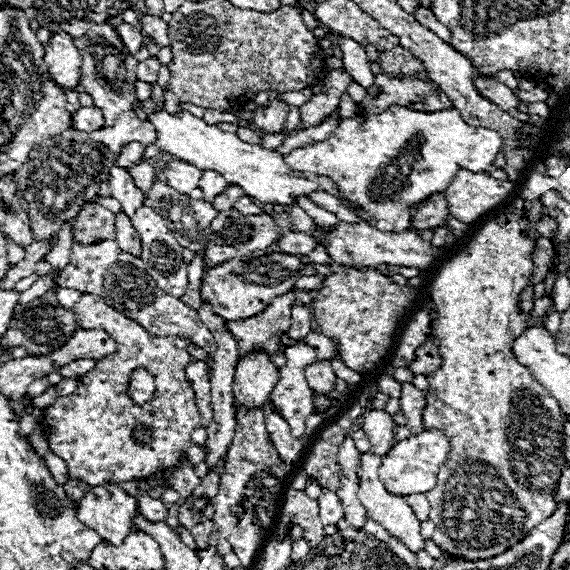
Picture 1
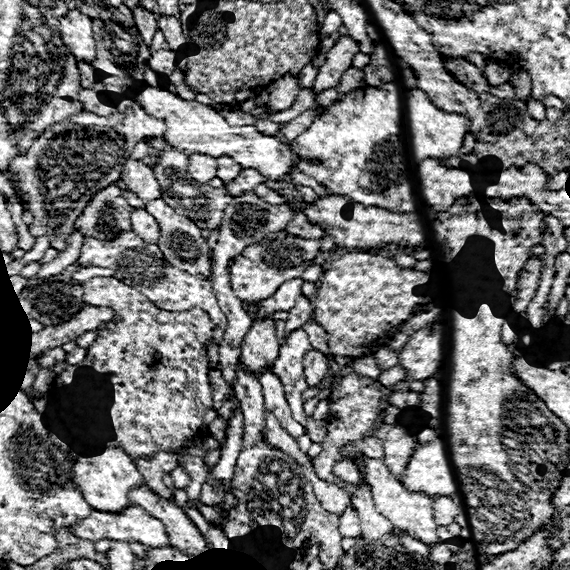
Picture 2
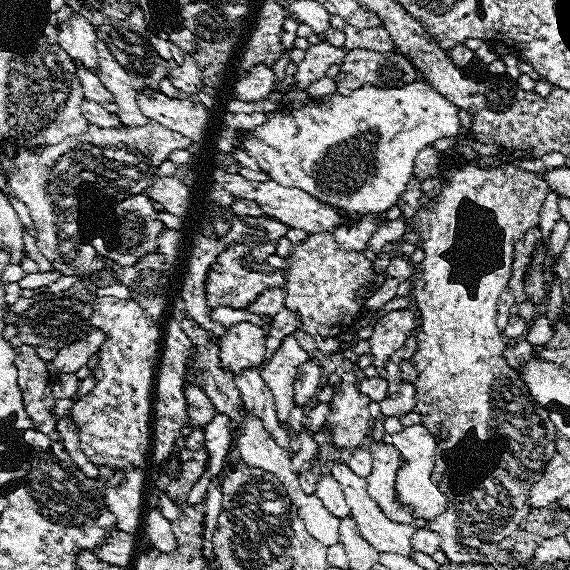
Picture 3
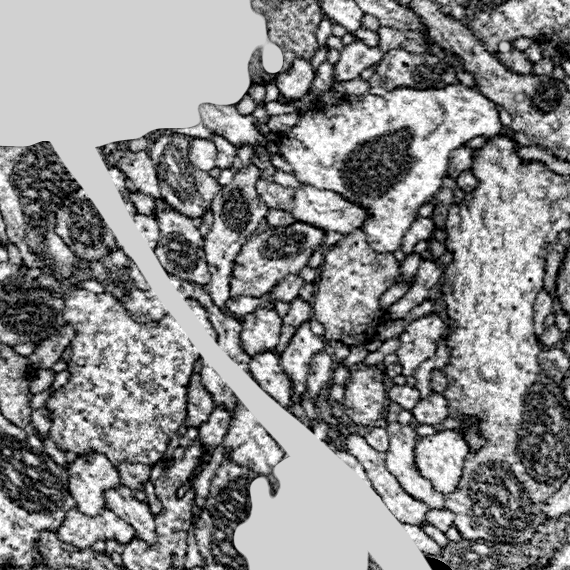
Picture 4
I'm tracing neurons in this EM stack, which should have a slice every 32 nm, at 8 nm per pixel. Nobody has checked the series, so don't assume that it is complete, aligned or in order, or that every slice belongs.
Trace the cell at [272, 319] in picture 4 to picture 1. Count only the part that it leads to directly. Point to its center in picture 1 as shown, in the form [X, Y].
[256, 375]

